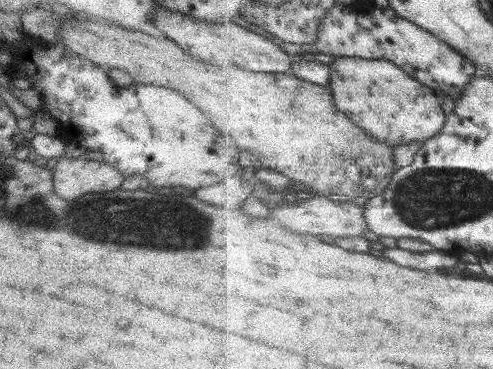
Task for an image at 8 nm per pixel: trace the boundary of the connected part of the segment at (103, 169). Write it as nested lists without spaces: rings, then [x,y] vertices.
[[[59,157],[54,167],[54,191],[68,201],[91,193],[110,193],[130,181],[115,166],[84,157]]]

